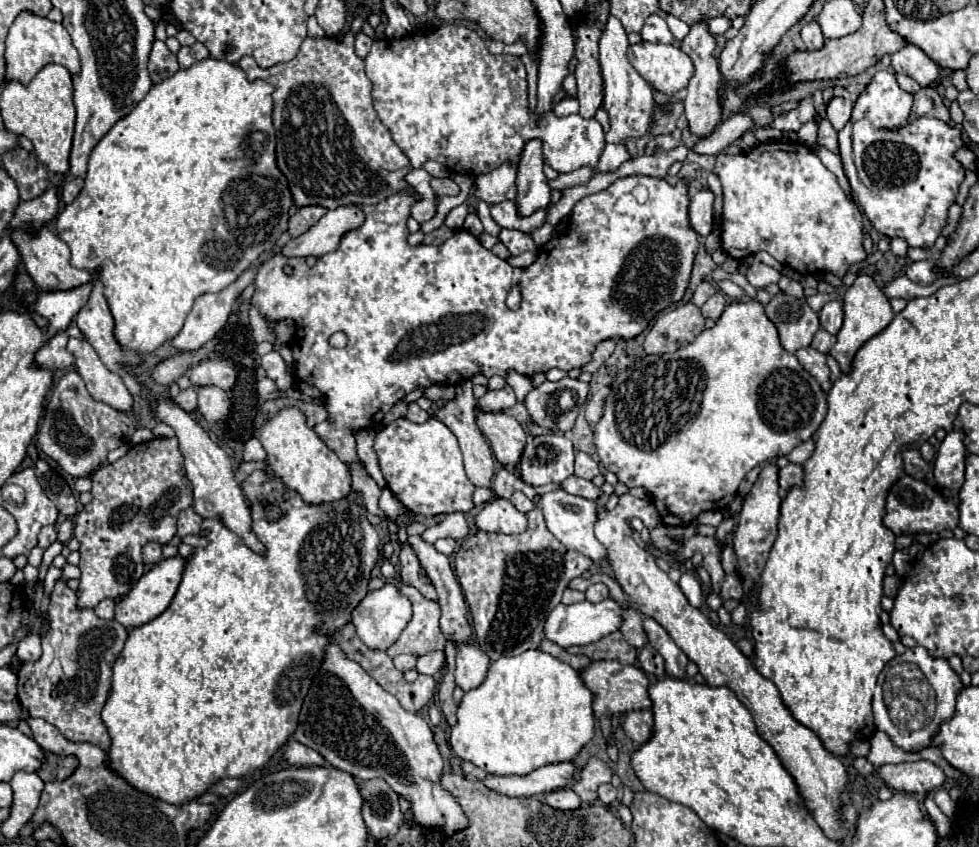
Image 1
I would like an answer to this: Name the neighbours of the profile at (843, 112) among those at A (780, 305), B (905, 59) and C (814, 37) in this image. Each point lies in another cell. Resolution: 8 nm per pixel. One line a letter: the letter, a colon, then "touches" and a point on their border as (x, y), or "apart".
A: apart
B: apart
C: apart

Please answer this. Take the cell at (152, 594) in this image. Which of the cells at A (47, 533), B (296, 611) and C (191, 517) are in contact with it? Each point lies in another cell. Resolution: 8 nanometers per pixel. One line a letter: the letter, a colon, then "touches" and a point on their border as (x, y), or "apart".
A: apart
B: touches (168, 605)
C: apart

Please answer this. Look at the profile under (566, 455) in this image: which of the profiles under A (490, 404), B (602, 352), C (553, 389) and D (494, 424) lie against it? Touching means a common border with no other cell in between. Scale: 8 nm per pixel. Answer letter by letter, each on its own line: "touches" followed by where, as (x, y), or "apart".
A: apart
B: apart
C: touches (556, 431)
D: touches (520, 456)

